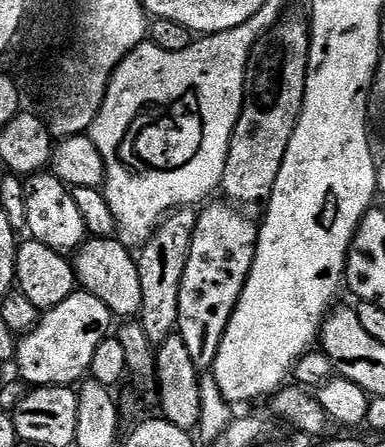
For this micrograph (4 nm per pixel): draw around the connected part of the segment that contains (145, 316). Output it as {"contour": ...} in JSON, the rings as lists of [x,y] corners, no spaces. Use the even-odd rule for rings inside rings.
{"contour":[[[180,209],[168,215],[156,227],[154,235],[142,244],[143,252],[137,255],[141,279],[141,309],[137,322],[155,345],[164,343],[176,330],[181,277],[185,273],[185,261],[191,248],[191,236],[196,222],[196,212],[191,209]]]}

